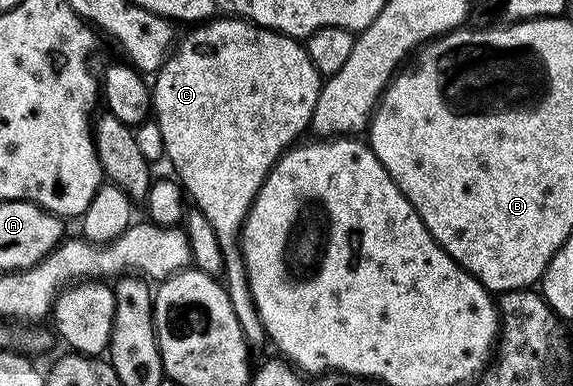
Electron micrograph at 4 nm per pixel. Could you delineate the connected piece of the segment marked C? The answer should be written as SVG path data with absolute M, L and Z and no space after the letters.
M213 17L202 23L196 24L192 33L182 34L181 40L172 48L171 53L167 56L167 62L161 66L159 72L154 74L153 88L151 89L151 104L153 106L153 119L161 127L161 139L165 139L165 157L175 168L174 176L182 185L184 194L189 198L190 204L201 215L205 215L205 219L209 219L209 227L213 227L215 238L219 244L219 250L223 252L223 267L221 270L221 280L227 287L227 294L233 303L233 311L237 314L237 323L241 323L241 331L245 331L245 339L247 345L251 349L252 354L259 355L263 348L268 348L269 342L267 332L261 323L261 315L255 306L253 299L253 291L249 287L249 275L245 267L245 259L243 258L243 246L241 244L241 234L243 232L243 224L251 210L251 204L255 202L255 196L259 194L259 189L265 183L265 179L269 175L269 171L275 166L279 156L288 149L292 148L300 140L299 133L307 133L311 116L313 115L313 107L317 107L317 95L321 84L321 74L317 71L317 67L313 67L313 63L307 54L306 44L302 40L290 37L284 33L278 33L272 29L266 29L260 25L255 25L252 21L244 21L242 17Z

